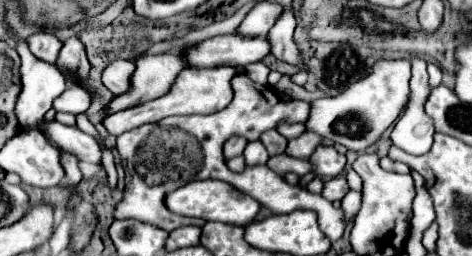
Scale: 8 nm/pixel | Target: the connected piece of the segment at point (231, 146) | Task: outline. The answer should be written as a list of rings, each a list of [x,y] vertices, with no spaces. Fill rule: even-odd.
[[[240,136],[230,138],[230,140],[224,144],[224,158],[230,160],[230,158],[234,158],[234,156],[240,156],[246,144],[248,144],[248,140],[244,140],[244,138],[240,138]]]

